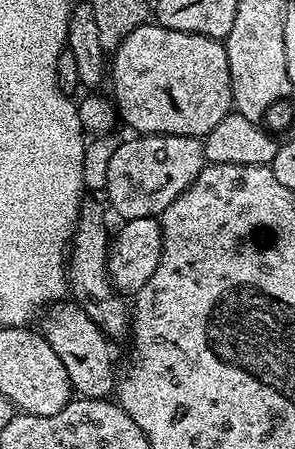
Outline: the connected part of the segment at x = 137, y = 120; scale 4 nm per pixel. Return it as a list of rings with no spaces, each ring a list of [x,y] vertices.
[[[145,23],[138,26],[111,54],[110,57],[110,85],[112,81],[112,93],[116,112],[121,122],[128,124],[132,128],[131,132],[136,135],[186,135],[187,137],[199,137],[203,139],[207,133],[214,131],[222,119],[226,119],[228,113],[233,112],[232,84],[230,83],[230,63],[228,62],[228,46],[223,40],[206,35],[194,35],[190,31],[170,31],[170,27],[162,27],[155,23]]]

